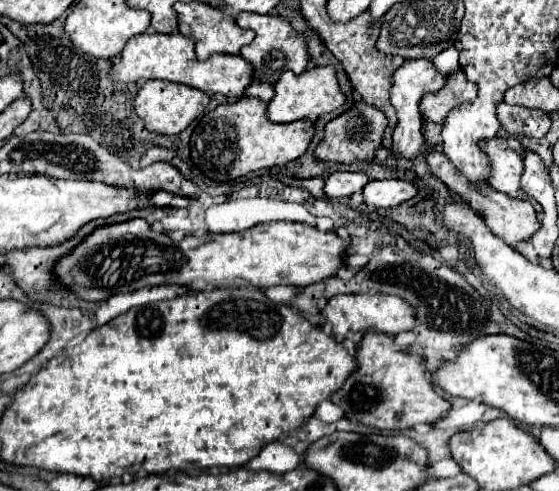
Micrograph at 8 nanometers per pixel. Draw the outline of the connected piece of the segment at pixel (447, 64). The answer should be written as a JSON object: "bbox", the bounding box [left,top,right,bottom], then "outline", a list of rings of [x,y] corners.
{"bbox":[433,45,459,77],"outline":[[[451,45],[447,47],[443,53],[439,53],[435,59],[433,59],[433,65],[437,65],[437,71],[443,75],[443,77],[449,77],[451,73],[455,73],[459,69],[459,51]]]}

